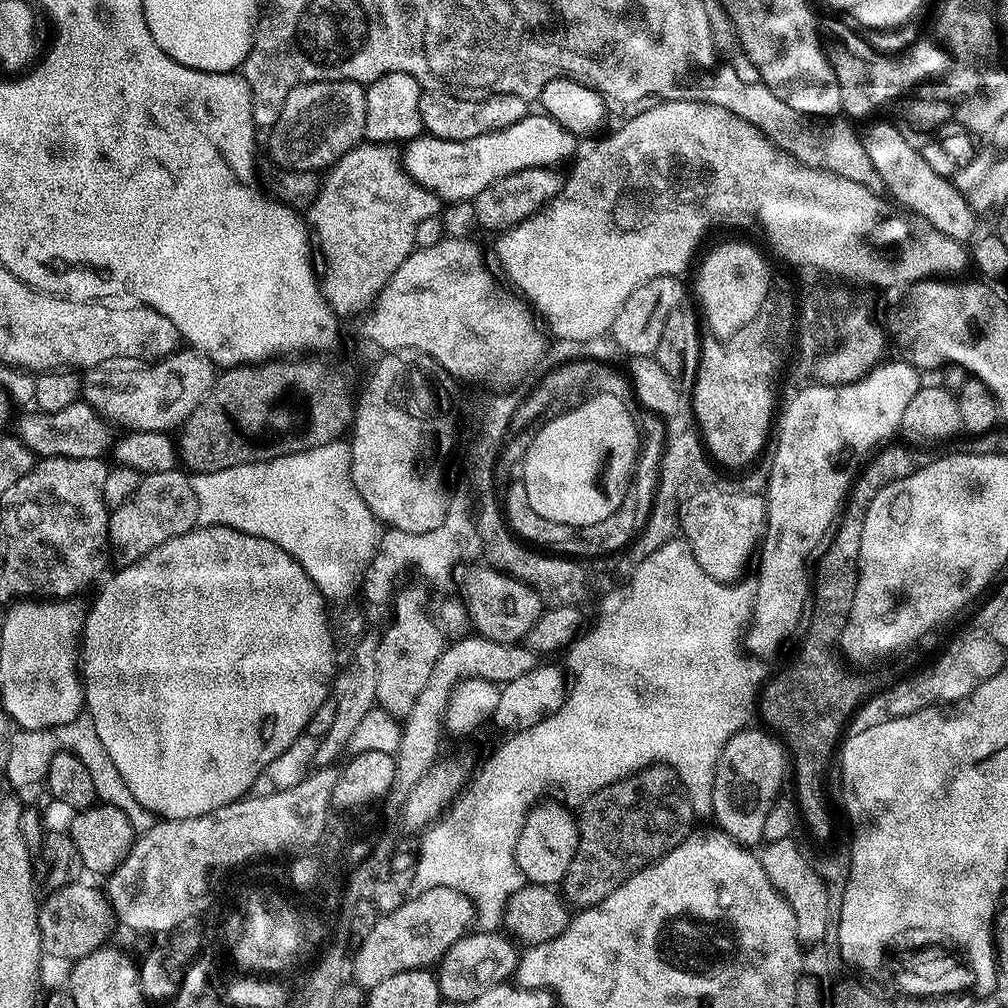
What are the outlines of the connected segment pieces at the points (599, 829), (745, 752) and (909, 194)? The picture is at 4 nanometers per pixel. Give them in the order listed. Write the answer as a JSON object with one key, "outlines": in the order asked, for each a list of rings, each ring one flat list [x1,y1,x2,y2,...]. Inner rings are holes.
{"outlines":[[[651,764,648,768,640,768,624,780,614,782,593,796,584,796,584,805,578,816,578,846,570,866,562,881,562,895,569,905,583,910,602,902,602,898,610,898,622,882,630,879,635,872,650,866,654,860,660,860,670,850,674,850,694,831,694,813,688,791,680,781,680,775,666,764]],[[749,726,731,736,724,743,714,774,712,816,715,827,745,846,756,846,764,840,766,814,770,814,770,806,774,806,781,795,784,771,790,768,783,743,771,731,763,731]],[[892,122,880,124,877,128,868,128,862,132,862,139,866,146,866,154,870,154,870,162,874,162,874,170,878,170,881,185,886,189,887,195,901,204,901,209,907,210,911,215,918,216,927,224,933,224,939,232,961,242,968,242,977,235,977,213,968,205,965,195,954,188,949,177,939,176,933,170,927,155,919,152]]]}

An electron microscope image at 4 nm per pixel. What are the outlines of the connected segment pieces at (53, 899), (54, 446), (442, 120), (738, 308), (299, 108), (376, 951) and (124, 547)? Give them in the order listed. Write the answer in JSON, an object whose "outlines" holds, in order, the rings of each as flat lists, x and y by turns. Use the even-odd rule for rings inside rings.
{"outlines":[[[73,882,61,888,49,891,48,897,43,897,38,914,38,926,40,927,40,947,45,957,53,956,56,960,68,959,68,962,81,960,86,954,105,947,112,936,112,924,114,917,111,905,103,891,100,892,92,884,80,884]],[[77,402,66,406,66,410,42,412,32,410,29,416,20,420,18,435,28,448,32,449,37,457,65,456,66,458,101,458,104,451,111,449,114,444,114,435,108,429,109,421,95,408,86,402]],[[421,91,418,110,422,114,424,132,443,140,469,140,478,138,487,132,497,132,506,126,514,126,522,118,530,115,529,101,514,94,488,94,485,100,463,100,463,95,451,91]],[[732,240,729,244,720,244,700,264,700,273,696,276,696,296,700,299,699,307,702,309,703,319,713,333,727,336,749,322,759,312,759,308,770,298,768,292,768,264,764,256,756,248,748,244,739,244]],[[315,80,309,84,300,84,294,90,290,90,274,126,267,133,268,152,272,155,273,165,319,173,338,163,349,150,364,140,365,126,365,85,356,84,353,80]],[[434,887,409,897,394,911,383,913,363,946,355,951,353,981,371,990,398,973,439,963,450,947,473,929,477,916,472,900,450,887]],[[184,470,170,472,150,472,141,479,138,490,126,498,126,502,115,505,108,518,108,541,110,552,117,565,133,564,142,559,150,550,162,546,170,538,178,538,182,534,191,532,198,524,198,498,194,496,192,476]]]}

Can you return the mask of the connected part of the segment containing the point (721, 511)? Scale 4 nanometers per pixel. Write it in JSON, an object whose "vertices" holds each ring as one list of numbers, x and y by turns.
{"vertices":[[700,492,700,496,692,496,692,500,684,504,680,520,688,520,688,533,683,539,688,541,698,566,702,566,710,578,723,584,734,584,745,575,748,559,757,555,768,523,768,505,766,500,752,500,752,496]]}

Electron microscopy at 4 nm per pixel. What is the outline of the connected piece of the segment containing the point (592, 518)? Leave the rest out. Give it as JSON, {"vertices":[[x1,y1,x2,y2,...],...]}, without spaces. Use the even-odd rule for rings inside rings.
{"vertices":[[597,391,590,395,589,400,581,402,577,408,572,408,569,412,564,412,561,416,553,418,549,424,541,426,537,432,531,437,531,444,528,452,525,453,522,461,522,479,526,486,526,498,530,498,530,506,534,506,534,510,538,510,538,514,542,514,542,518,546,518,550,522,558,522,559,524,569,524,575,528,585,528,594,522,602,522,602,518,610,518,610,514,614,514,614,510,618,510,618,506,622,502,622,498,628,492,628,486,632,483,634,469,636,467,636,457,641,449,641,433,638,431,638,420,632,417,632,412,627,408,625,401,618,397,611,396,608,393]]}

